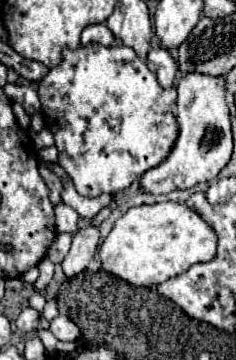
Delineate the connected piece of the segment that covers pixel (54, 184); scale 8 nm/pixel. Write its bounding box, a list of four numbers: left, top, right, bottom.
[40,163,62,203]

